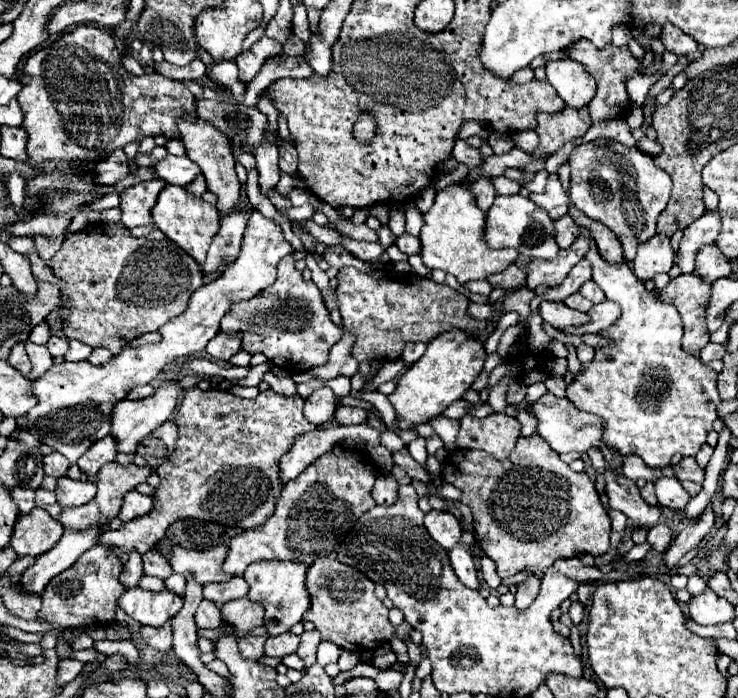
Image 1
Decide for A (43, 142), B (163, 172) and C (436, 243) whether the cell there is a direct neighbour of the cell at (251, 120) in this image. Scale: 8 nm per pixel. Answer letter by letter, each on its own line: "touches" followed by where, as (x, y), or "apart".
A: touches (195, 108)
B: apart
C: apart

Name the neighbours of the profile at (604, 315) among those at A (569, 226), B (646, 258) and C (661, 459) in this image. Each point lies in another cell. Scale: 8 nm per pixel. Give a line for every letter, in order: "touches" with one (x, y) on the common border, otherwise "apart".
A: apart
B: apart
C: touches (619, 313)

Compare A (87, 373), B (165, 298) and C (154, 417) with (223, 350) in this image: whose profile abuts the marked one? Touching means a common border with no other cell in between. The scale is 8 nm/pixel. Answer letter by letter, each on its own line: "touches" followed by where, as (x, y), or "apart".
A: touches (210, 340)
B: apart
C: apart

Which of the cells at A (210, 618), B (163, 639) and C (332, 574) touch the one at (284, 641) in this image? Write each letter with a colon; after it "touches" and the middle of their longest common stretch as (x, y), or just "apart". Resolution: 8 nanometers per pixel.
A: apart
B: apart
C: apart

